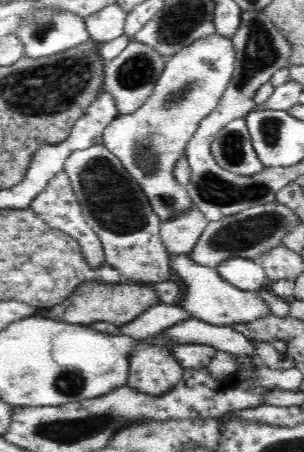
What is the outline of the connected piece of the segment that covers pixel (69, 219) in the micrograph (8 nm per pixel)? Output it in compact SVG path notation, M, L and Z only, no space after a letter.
M66 171L58 173L44 191L34 199L31 203L32 210L37 213L46 223L50 223L50 227L54 230L66 232L72 238L80 242L84 257L86 261L96 271L99 271L102 261L105 259L105 252L103 251L102 241L100 237L88 226L88 222L83 216L82 209L78 199L76 198L72 182Z

